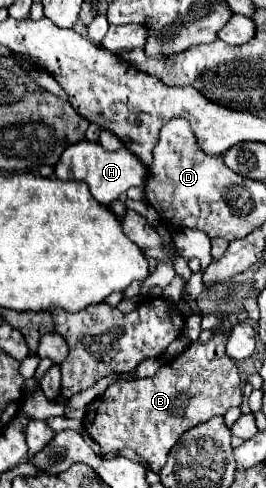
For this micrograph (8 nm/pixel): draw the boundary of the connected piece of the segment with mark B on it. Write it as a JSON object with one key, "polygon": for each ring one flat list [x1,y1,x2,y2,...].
{"polygon":[[223,323,213,329,211,339,203,343,191,343,185,351,181,351,177,357,169,359,153,377,147,379,135,379,135,381,117,381,107,387,103,395,99,395,85,411,83,427,87,435,101,445,101,453,113,453,121,447,131,447,139,457,143,457,151,471,159,471,165,461,171,447,177,443,181,433,187,429,209,421,215,415,225,415,229,407,241,405,241,383,239,373,233,361,229,361,225,353,225,345,229,341,229,333,225,333]]}

